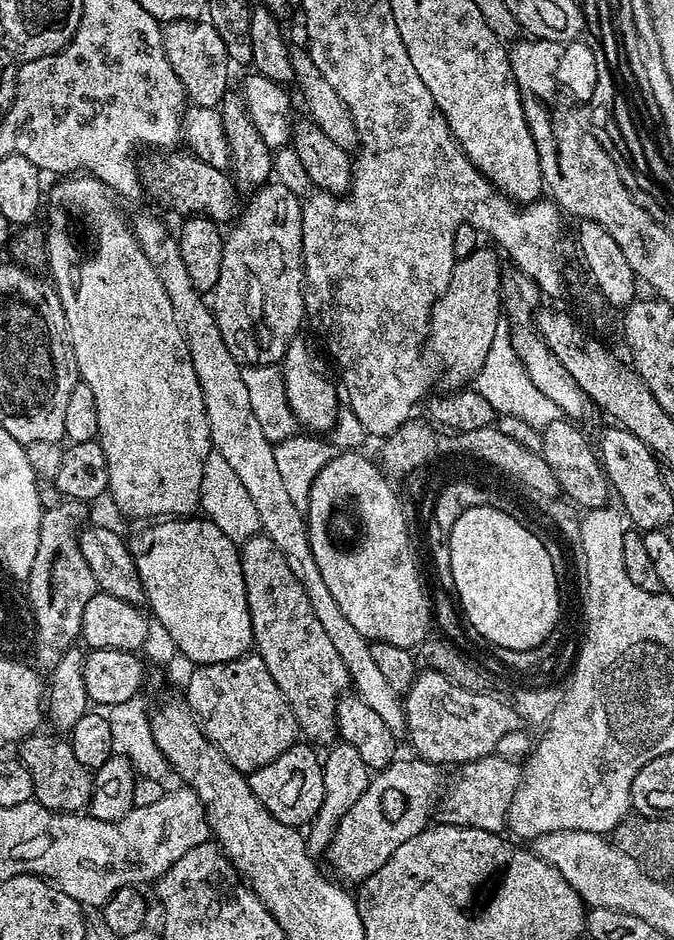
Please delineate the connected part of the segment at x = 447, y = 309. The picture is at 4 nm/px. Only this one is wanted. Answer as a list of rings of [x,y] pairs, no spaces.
[[[479,246],[469,257],[457,259],[446,290],[432,307],[427,343],[456,380],[471,381],[486,359],[494,330],[502,319],[501,275],[499,258],[490,249]]]

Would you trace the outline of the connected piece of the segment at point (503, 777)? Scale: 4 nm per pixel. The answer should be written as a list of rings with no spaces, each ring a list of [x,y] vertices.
[[[495,754],[483,756],[459,769],[460,776],[452,780],[452,785],[443,789],[438,800],[438,820],[442,824],[457,824],[463,828],[474,827],[497,834],[506,828],[510,802],[514,790],[520,785],[521,765]]]

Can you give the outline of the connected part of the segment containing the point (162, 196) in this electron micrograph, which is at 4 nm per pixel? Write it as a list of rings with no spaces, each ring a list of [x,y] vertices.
[[[168,150],[163,154],[150,154],[148,156],[150,157],[147,158],[146,165],[143,163],[139,167],[140,183],[146,192],[149,192],[158,203],[165,204],[170,211],[181,212],[181,217],[184,218],[199,214],[208,217],[221,226],[227,225],[226,222],[232,215],[232,219],[237,215],[238,204],[236,208],[236,191],[238,191],[238,188],[234,183],[233,177],[225,169],[210,166],[184,150]]]

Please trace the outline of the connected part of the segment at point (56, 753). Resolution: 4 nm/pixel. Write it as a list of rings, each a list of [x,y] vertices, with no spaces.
[[[33,734],[19,741],[18,758],[30,770],[30,782],[34,782],[32,795],[37,804],[51,812],[79,813],[87,809],[88,800],[92,797],[93,773],[82,762],[78,762],[71,743],[67,739]]]

